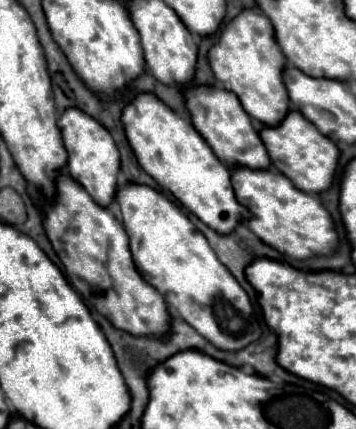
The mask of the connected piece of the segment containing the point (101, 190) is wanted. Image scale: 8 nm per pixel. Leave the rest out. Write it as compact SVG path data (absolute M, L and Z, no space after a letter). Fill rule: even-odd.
M67 109L59 121L57 121L61 135L63 135L63 145L69 153L69 163L67 163L67 173L93 197L93 201L101 207L107 207L115 193L117 193L117 175L121 169L121 159L119 159L119 149L109 135L109 131L99 125L93 117L79 109Z

